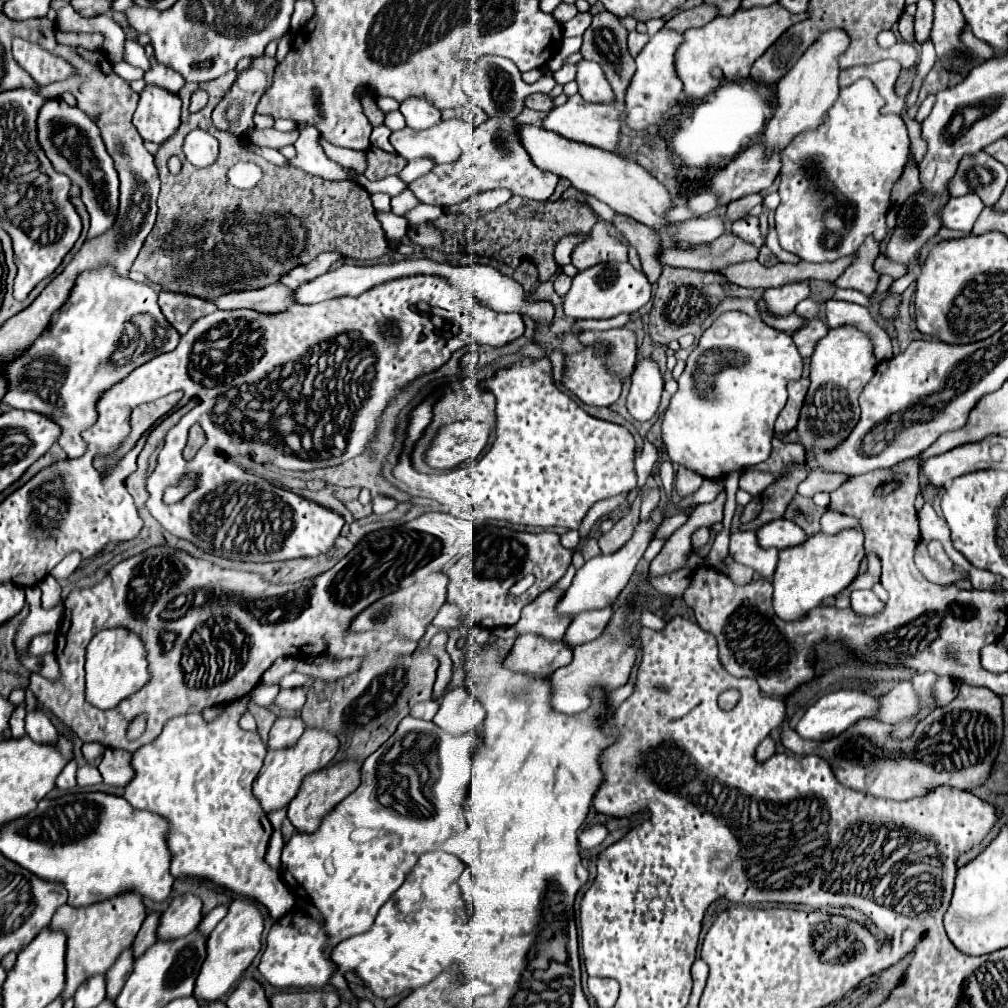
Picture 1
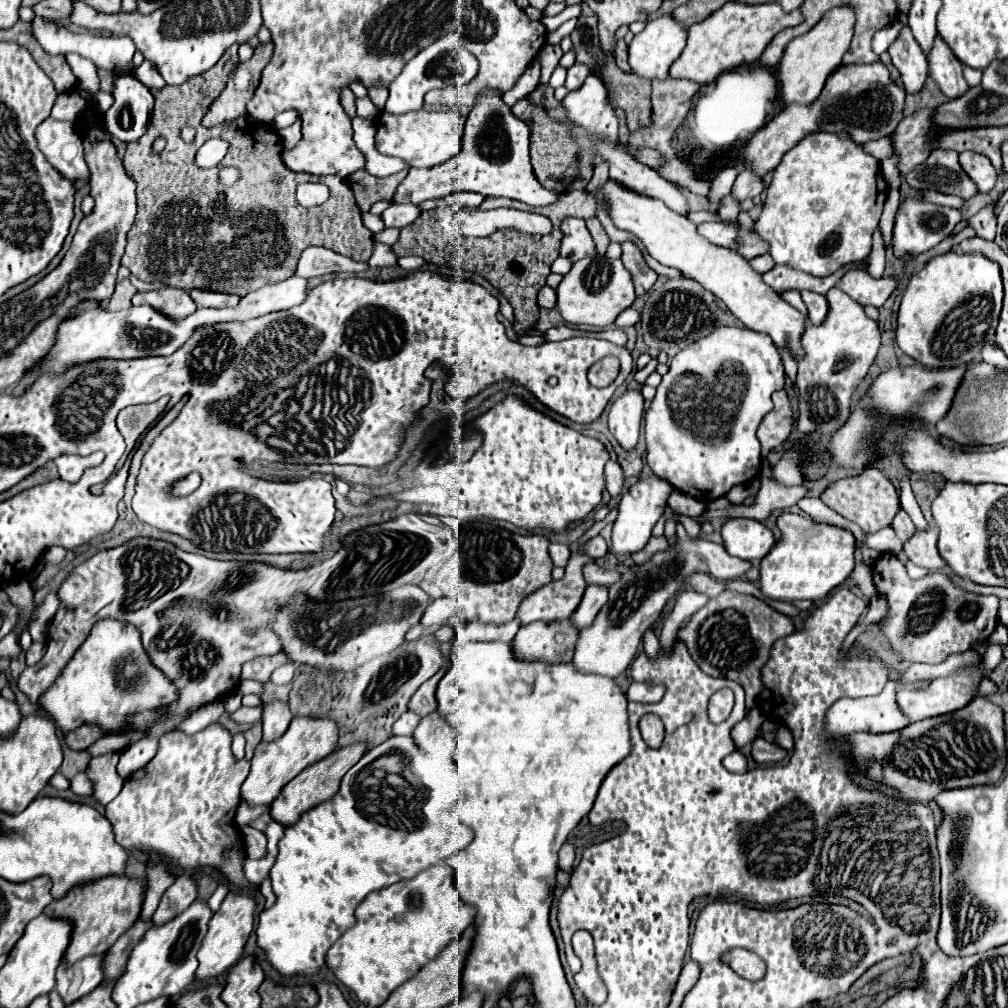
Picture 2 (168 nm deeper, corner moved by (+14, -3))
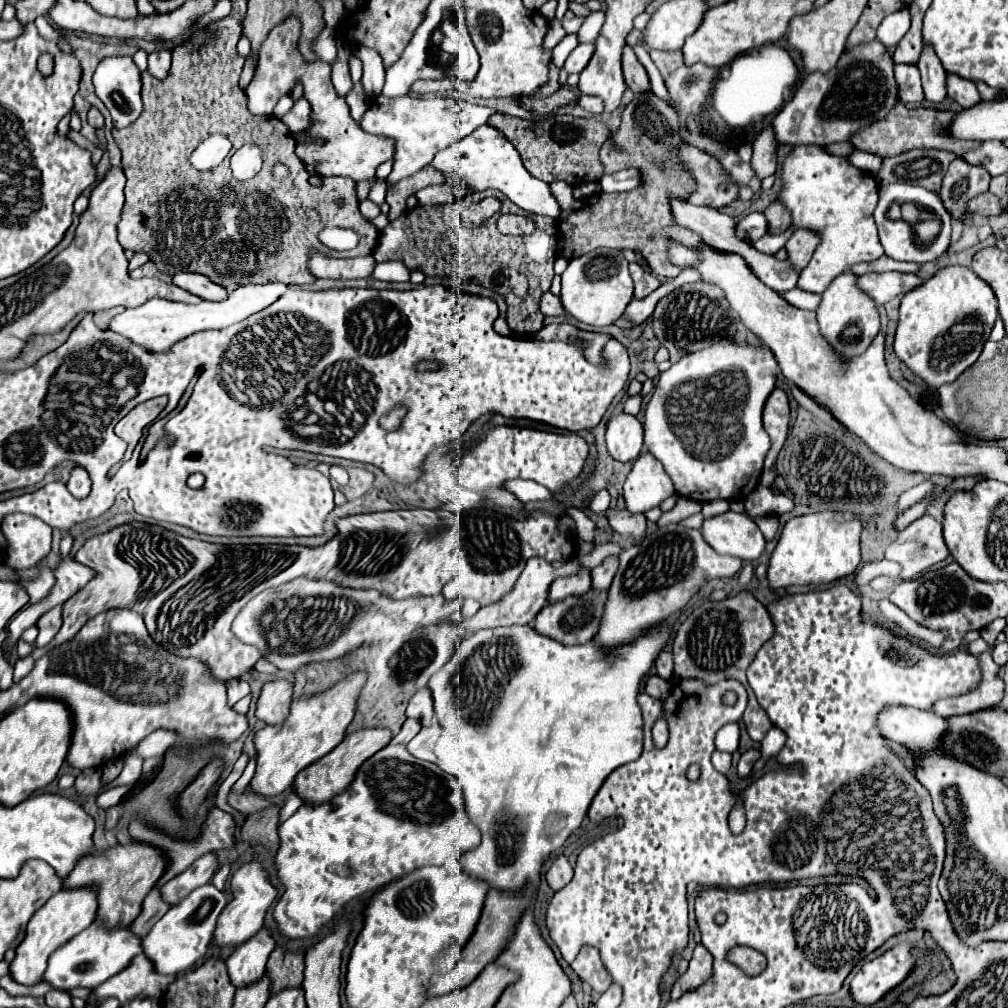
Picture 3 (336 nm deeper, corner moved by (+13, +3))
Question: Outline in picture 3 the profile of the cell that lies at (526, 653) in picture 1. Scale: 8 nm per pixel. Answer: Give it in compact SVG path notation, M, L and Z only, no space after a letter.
M589 589L581 597L567 597L559 603L549 603L535 617L535 629L541 635L557 639L559 643L583 645L597 635L597 629L599 629L599 623L601 623L601 613L603 613L603 607L605 607L605 597L607 597L607 591L601 593L597 589Z

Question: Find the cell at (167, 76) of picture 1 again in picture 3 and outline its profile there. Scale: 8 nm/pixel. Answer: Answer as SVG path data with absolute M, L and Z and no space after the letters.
M155 51L149 55L149 73L157 79L165 79L171 67L171 53L169 51Z

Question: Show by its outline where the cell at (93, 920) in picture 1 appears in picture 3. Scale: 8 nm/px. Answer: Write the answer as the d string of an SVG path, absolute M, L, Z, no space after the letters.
M131 841L129 845L115 845L103 853L91 853L89 857L81 857L73 873L65 879L65 887L77 889L85 885L99 885L97 919L101 919L107 927L115 927L119 923L127 925L139 917L143 899L165 873L165 865L167 861L161 849L139 841Z

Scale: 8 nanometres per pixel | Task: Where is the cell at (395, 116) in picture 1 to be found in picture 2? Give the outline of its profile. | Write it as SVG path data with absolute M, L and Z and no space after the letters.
M356 99L356 111L358 111L358 117L370 119L370 121L376 121L376 115L380 113L380 109L372 105L370 99Z

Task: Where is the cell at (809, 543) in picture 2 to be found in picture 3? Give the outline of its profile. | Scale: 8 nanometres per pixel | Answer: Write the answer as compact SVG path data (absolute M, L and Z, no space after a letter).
M821 511L813 515L793 517L783 527L779 543L769 561L769 587L781 589L789 585L829 585L845 575L851 575L861 563L859 553L861 521L855 513Z

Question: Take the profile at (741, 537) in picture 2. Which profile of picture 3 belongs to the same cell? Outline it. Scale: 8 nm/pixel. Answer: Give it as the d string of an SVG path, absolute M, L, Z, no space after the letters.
M727 511L717 517L703 519L701 535L721 555L739 559L757 559L765 551L765 539L751 517Z

